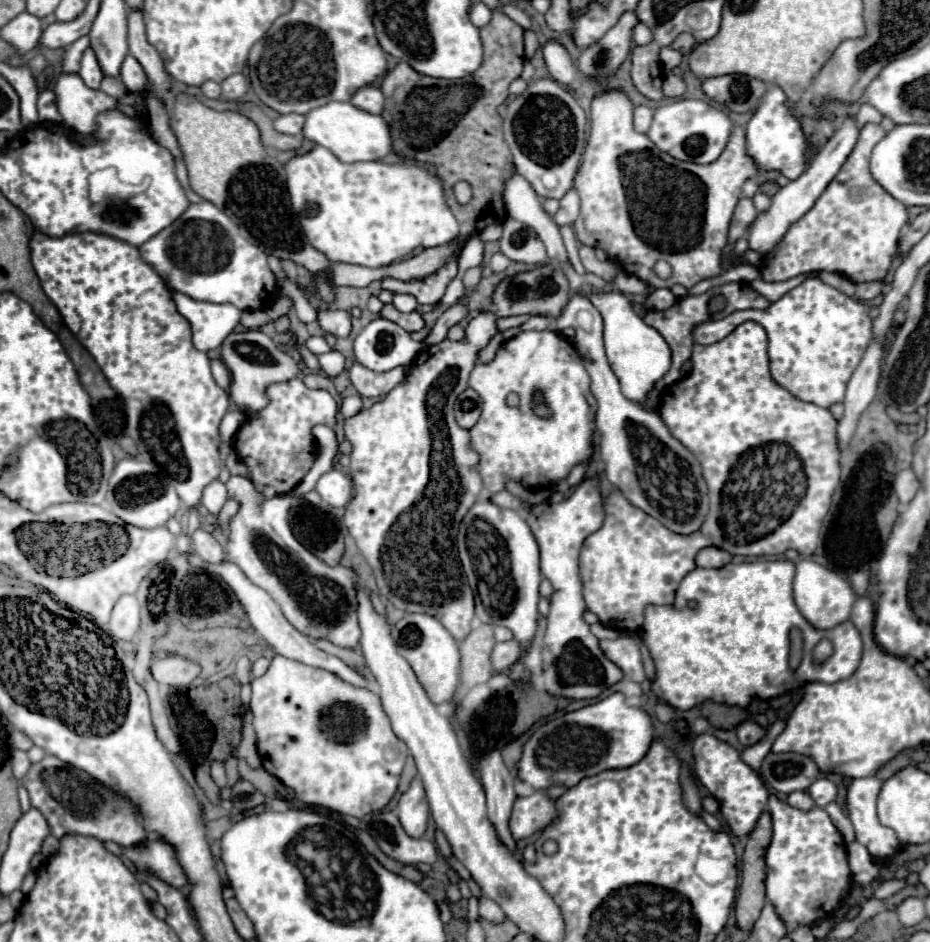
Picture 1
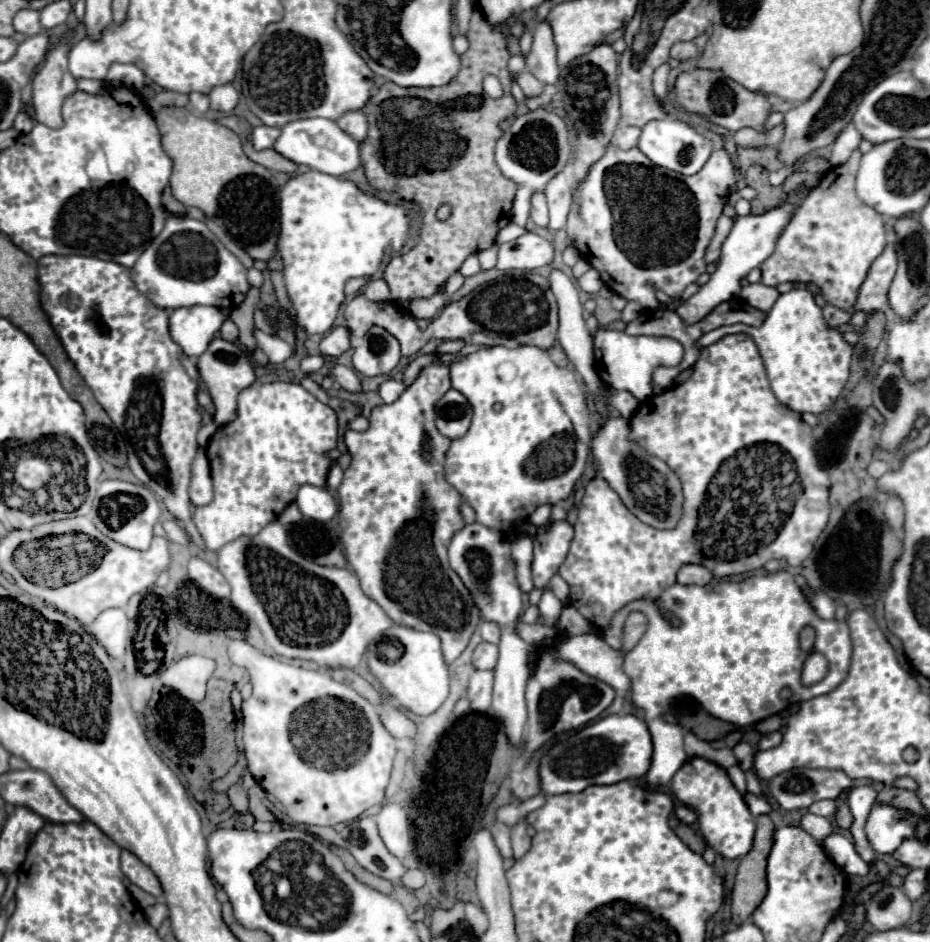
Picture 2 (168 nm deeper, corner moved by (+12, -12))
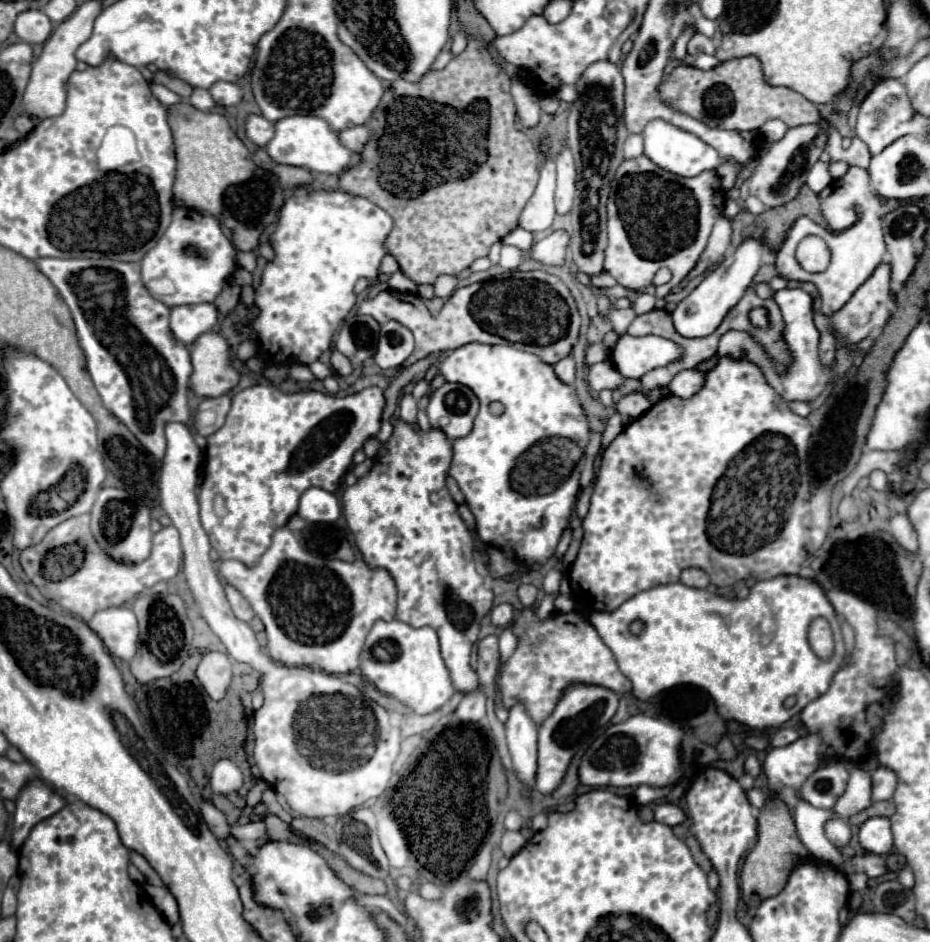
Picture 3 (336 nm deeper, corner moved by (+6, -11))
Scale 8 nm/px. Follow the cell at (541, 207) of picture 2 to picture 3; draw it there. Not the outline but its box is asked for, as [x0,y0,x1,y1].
[520,159,556,231]

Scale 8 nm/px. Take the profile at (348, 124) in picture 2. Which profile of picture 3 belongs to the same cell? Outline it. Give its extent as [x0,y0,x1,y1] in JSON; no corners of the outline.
[338,125,370,153]

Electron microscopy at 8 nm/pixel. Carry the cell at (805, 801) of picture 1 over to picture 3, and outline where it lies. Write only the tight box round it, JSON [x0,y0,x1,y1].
[826,819,852,847]

